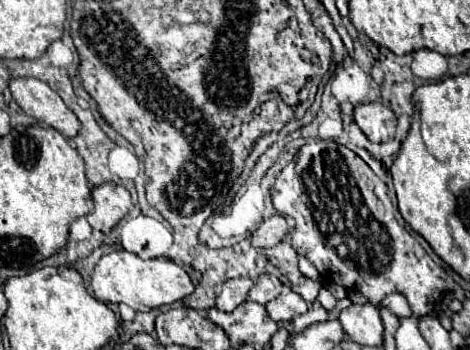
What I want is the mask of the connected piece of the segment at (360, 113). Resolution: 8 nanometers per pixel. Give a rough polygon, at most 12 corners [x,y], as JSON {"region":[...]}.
{"region":[[381,103],[355,107],[355,123],[371,143],[395,137],[397,117]]}

